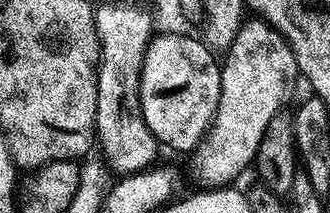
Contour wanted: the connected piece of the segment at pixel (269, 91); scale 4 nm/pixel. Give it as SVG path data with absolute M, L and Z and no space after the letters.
M250 20L243 21L242 27L238 30L238 35L234 38L234 42L230 46L230 50L224 55L224 61L221 63L222 79L220 80L220 100L218 101L218 110L214 114L214 120L210 124L210 129L202 137L198 147L192 151L192 158L194 158L194 178L199 182L199 187L202 188L226 188L231 185L233 178L238 178L246 169L251 169L256 152L260 148L260 140L264 136L264 132L268 128L268 120L272 120L272 116L276 116L278 111L283 109L286 97L290 94L290 85L293 84L294 78L299 77L298 64L294 59L294 53L288 43L286 37L275 30L273 26L269 26L265 20L254 20L258 22L250 22Z

